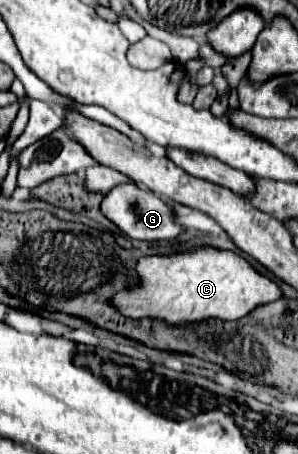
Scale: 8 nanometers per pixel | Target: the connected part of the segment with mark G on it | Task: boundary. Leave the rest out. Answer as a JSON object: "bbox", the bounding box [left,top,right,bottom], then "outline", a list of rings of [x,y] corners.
{"bbox":[100,183,184,241],"outline":[[[122,183],[122,185],[112,187],[104,195],[100,209],[106,215],[106,219],[110,219],[120,229],[120,233],[130,237],[130,239],[138,239],[138,241],[172,241],[184,231],[182,225],[174,217],[174,207],[168,201],[164,201],[162,197],[158,197],[156,193],[152,193],[144,185]]]}

